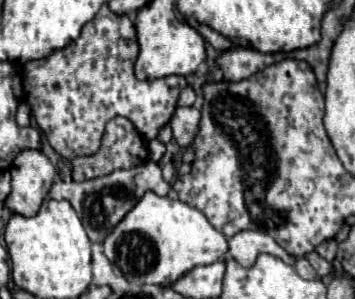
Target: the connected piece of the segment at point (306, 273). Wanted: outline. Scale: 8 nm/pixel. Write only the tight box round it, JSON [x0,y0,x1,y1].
[294,259,316,279]

